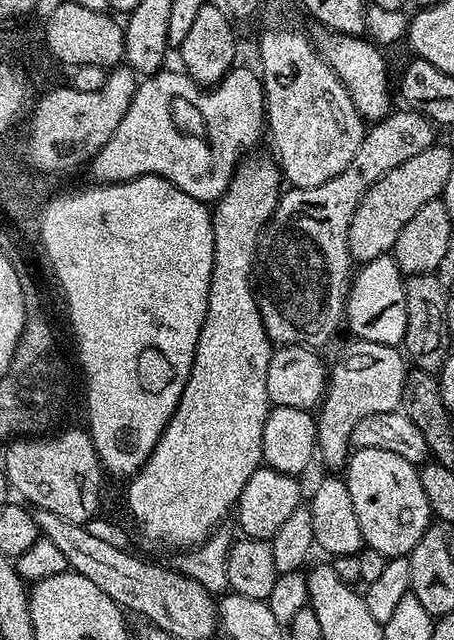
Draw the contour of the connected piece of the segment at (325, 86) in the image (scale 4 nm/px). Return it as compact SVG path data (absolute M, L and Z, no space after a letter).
M334 71L330 73L286 73L286 103L274 103L274 126L268 129L283 178L293 188L312 188L343 173L361 147L365 120L355 109L347 89Z

